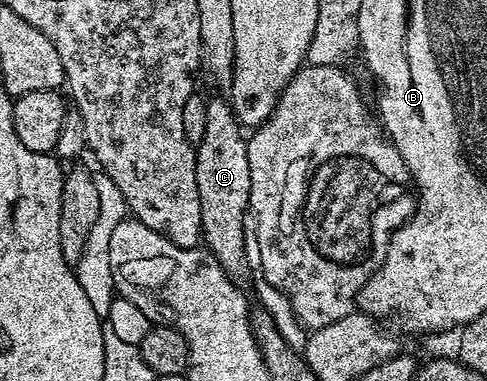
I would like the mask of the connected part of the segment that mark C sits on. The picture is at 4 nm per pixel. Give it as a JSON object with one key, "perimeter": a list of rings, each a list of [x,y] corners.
{"perimeter":[[[209,97],[206,102],[206,132],[196,146],[196,179],[198,180],[198,200],[202,204],[202,224],[200,233],[203,245],[209,254],[213,254],[218,264],[229,278],[240,280],[248,270],[248,246],[244,243],[244,218],[249,217],[250,200],[250,160],[245,131],[232,114],[231,105],[223,97]]]}

